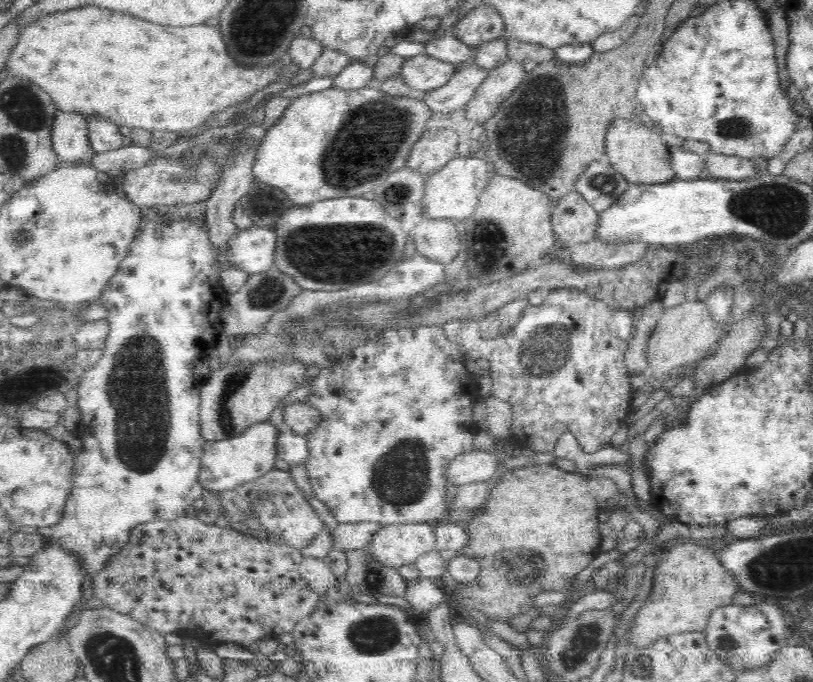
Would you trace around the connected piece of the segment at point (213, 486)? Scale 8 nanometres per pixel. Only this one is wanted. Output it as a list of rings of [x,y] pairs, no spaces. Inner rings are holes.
[[[264,421],[256,424],[251,424],[251,426],[248,427],[246,430],[244,430],[244,432],[241,432],[239,435],[233,436],[232,438],[226,440],[207,441],[207,443],[204,445],[204,454],[201,454],[200,458],[200,474],[198,475],[197,478],[198,482],[200,482],[200,486],[202,488],[211,490],[214,493],[220,494],[222,491],[230,490],[231,488],[234,488],[239,484],[259,479],[262,475],[265,475],[267,472],[270,472],[272,469],[275,468],[274,462],[276,462],[277,459],[276,440],[278,440],[278,435],[282,432],[282,430],[285,429],[284,427],[281,427],[281,429],[278,428],[279,428],[278,426],[274,426],[274,424],[271,424],[270,421]]]

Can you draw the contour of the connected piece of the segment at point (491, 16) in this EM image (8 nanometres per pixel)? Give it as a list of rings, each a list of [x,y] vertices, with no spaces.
[[[480,4],[450,26],[450,32],[467,46],[477,49],[488,41],[504,36],[504,28],[502,15],[496,9]]]

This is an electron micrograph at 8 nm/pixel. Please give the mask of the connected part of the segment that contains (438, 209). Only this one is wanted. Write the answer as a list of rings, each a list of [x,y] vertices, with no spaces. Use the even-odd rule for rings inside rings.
[[[474,156],[453,158],[448,164],[439,168],[434,176],[426,178],[422,216],[428,219],[454,219],[458,223],[462,222],[471,217],[472,212],[476,210],[478,198],[490,179],[488,164],[484,160]]]

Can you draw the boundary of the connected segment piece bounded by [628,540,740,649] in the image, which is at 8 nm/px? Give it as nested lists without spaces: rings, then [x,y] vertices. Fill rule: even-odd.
[[[687,541],[672,543],[654,570],[652,591],[630,625],[628,644],[641,649],[671,634],[703,631],[712,611],[728,606],[740,590],[736,577],[719,562],[719,552]]]

